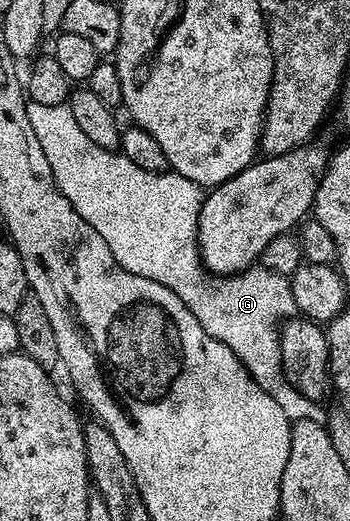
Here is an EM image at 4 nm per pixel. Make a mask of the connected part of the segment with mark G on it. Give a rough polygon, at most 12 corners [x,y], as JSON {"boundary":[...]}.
{"boundary":[[27,102],[60,193],[121,267],[172,289],[291,423],[289,278],[198,251],[203,188]]}

